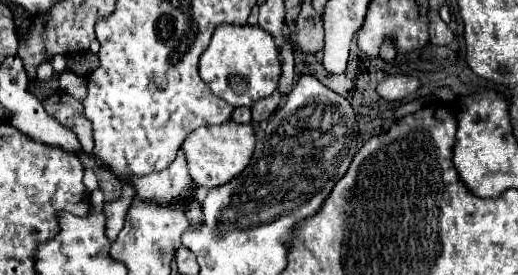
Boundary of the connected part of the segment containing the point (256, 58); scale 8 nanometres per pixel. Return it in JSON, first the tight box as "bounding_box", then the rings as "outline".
{"bounding_box":[199,25,281,107],"outline":[[[219,25],[213,33],[209,47],[199,59],[199,75],[205,85],[223,97],[233,107],[251,107],[255,101],[269,97],[279,83],[281,63],[279,49],[261,27],[239,27],[239,25]]]}

